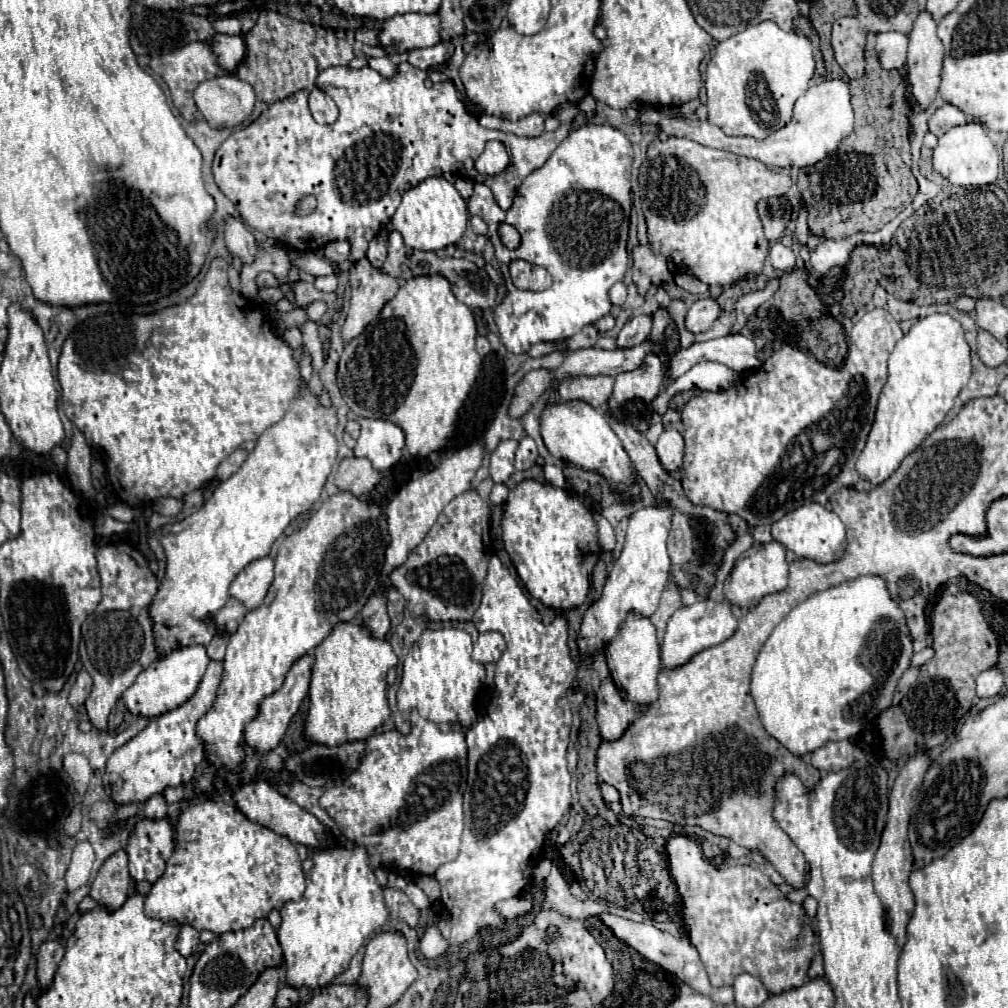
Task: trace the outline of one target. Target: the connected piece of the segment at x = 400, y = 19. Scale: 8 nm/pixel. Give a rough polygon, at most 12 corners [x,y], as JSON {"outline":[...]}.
{"outline":[[401,14],[379,26],[389,54],[437,44],[437,14]]}

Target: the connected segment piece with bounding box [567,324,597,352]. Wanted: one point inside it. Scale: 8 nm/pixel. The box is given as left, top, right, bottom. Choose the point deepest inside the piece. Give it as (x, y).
(586, 338)

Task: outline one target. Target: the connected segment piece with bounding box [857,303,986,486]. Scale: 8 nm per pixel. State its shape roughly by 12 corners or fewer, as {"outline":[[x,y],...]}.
{"outline":[[949,303],[897,320],[859,476],[883,484],[959,404],[978,331]]}

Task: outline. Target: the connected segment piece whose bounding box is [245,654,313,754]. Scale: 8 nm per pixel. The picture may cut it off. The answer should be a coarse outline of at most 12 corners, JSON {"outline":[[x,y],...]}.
{"outline":[[313,656],[291,666],[261,702],[245,740],[259,754],[279,746],[307,696]]}

